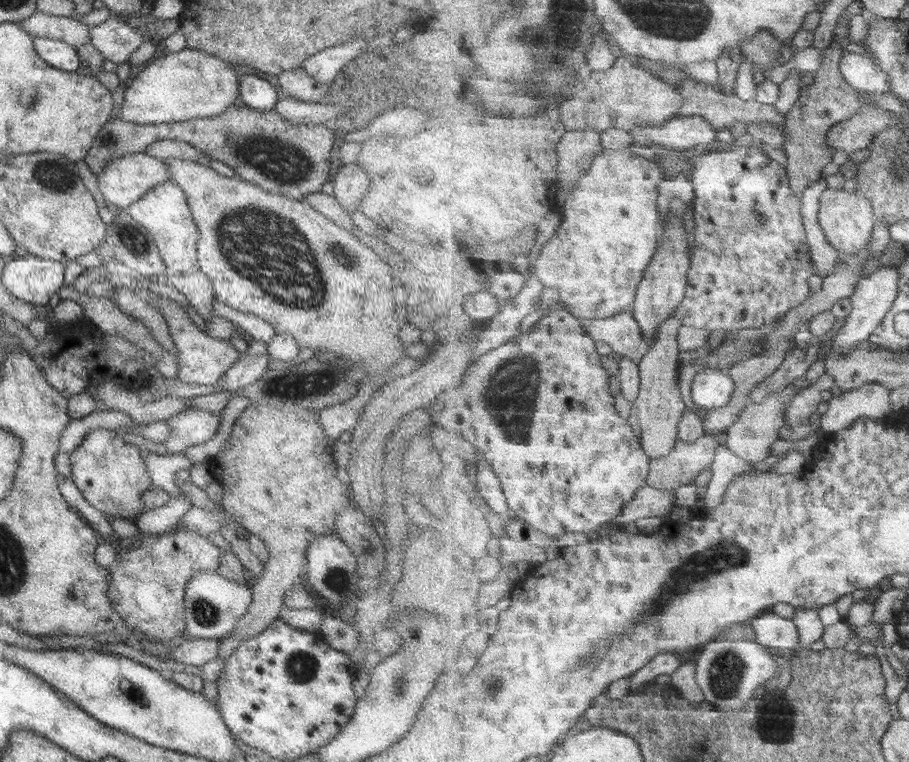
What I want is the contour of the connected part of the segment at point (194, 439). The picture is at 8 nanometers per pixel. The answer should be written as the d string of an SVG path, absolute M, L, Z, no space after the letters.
M185 409L165 422L172 431L161 444L167 448L169 455L181 453L186 446L209 440L219 428L220 422L221 414Z

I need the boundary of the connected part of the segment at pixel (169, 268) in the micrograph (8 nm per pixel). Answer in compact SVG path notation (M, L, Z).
M170 179L154 186L146 192L137 202L126 208L129 216L138 224L148 230L148 233L157 243L160 261L163 263L165 276L189 274L197 272L196 242L198 230L192 221L186 198L181 189Z

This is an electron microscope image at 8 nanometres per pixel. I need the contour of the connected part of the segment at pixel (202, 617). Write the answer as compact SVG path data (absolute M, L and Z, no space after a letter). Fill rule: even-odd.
M197 571L185 583L182 596L185 637L218 641L225 638L246 613L252 599L251 593L249 585L244 586L221 577L217 571Z

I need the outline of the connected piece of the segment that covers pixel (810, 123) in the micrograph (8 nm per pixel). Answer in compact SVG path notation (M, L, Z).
M841 17L837 20L821 68L815 73L814 83L800 91L799 105L787 116L786 131L783 132L786 143L783 150L788 159L786 166L793 192L799 194L799 197L808 186L822 179L823 168L833 160L835 150L827 141L830 128L849 120L863 107L858 92L843 77L840 69L847 58L843 46L848 40L849 19Z

